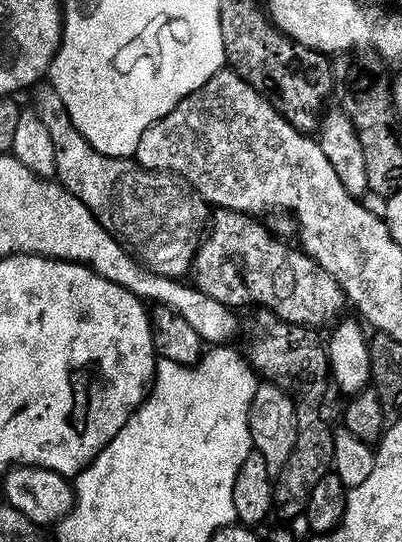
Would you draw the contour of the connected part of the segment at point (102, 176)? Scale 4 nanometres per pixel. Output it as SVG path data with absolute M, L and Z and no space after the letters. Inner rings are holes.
M41 84L31 94L30 105L40 105L40 114L36 117L50 131L54 143L54 159L57 163L55 180L71 197L76 197L87 208L100 201L100 215L97 219L104 218L104 197L108 197L108 189L116 189L116 177L128 177L128 173L124 173L124 159L103 157L101 153L94 151L88 140L77 131L76 124L66 111L58 91L52 88L51 84Z

